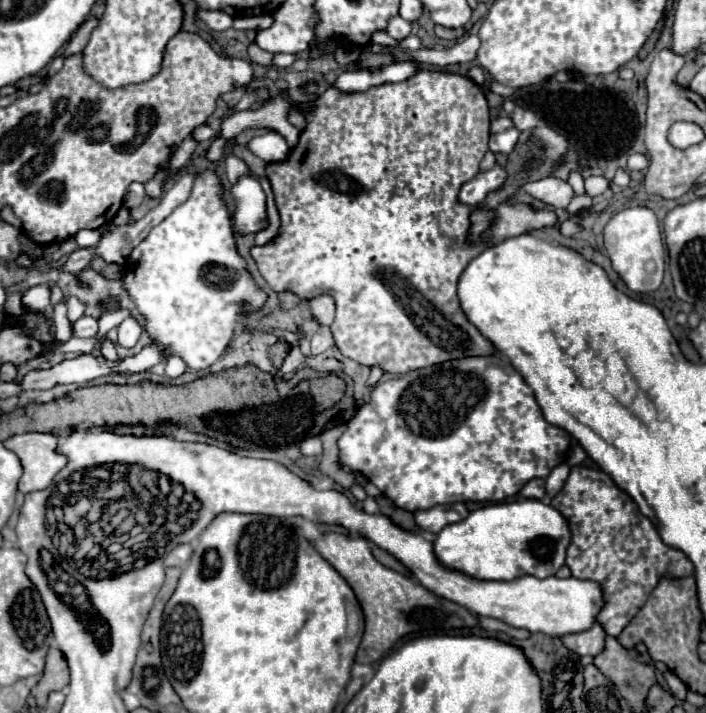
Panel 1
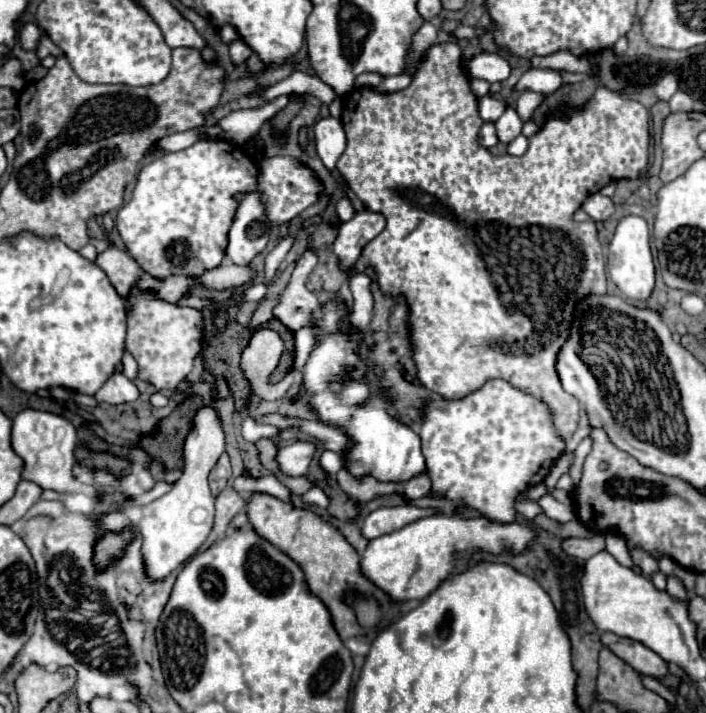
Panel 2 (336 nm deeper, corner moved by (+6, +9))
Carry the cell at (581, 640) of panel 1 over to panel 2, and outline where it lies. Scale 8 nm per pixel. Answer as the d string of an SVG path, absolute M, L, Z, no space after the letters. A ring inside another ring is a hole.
M601 633L601 643L639 673L645 673L651 677L663 677L667 673L667 663L655 651L651 651L639 641L625 639L615 633Z

